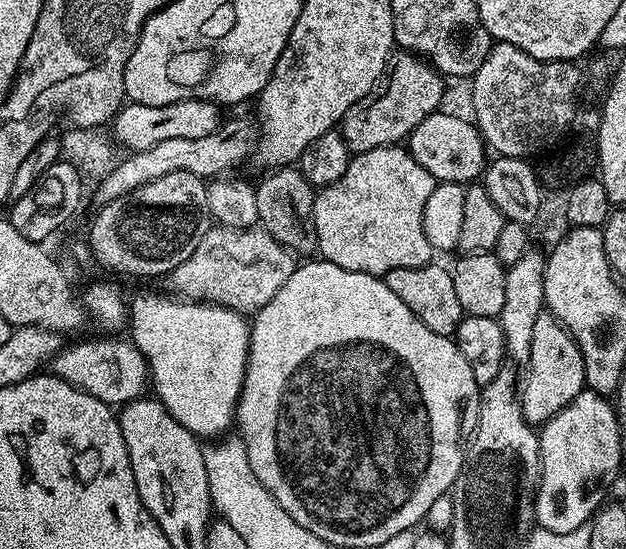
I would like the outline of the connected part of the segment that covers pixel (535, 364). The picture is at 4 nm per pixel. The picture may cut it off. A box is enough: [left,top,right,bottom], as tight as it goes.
[520,311,585,427]

